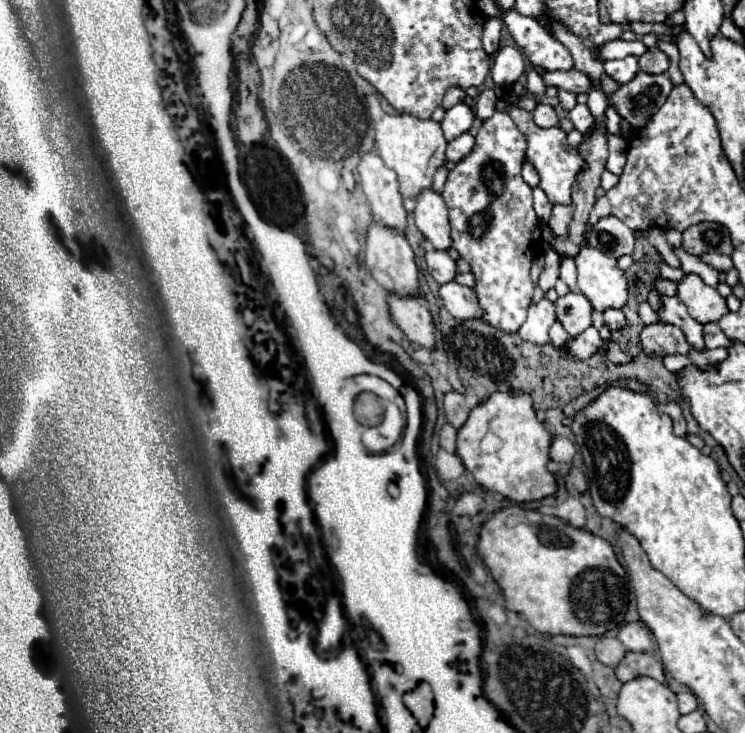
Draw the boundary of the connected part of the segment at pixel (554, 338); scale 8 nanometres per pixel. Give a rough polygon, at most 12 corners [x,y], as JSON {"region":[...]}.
{"region":[[558,320],[550,328],[550,344],[562,352],[574,340]]}

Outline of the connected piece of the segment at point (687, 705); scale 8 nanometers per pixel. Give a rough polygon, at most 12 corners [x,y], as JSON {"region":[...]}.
{"region":[[692,692],[678,694],[680,714],[694,712],[698,700]]}

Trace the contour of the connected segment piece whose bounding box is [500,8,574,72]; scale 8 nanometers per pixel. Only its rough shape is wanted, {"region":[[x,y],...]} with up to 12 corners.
{"region":[[502,10],[522,54],[550,72],[574,68],[572,54],[534,18]]}

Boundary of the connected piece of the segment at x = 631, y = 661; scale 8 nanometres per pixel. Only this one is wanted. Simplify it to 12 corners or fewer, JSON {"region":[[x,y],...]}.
{"region":[[628,652],[616,666],[620,682],[650,676],[666,682],[656,654]]}

